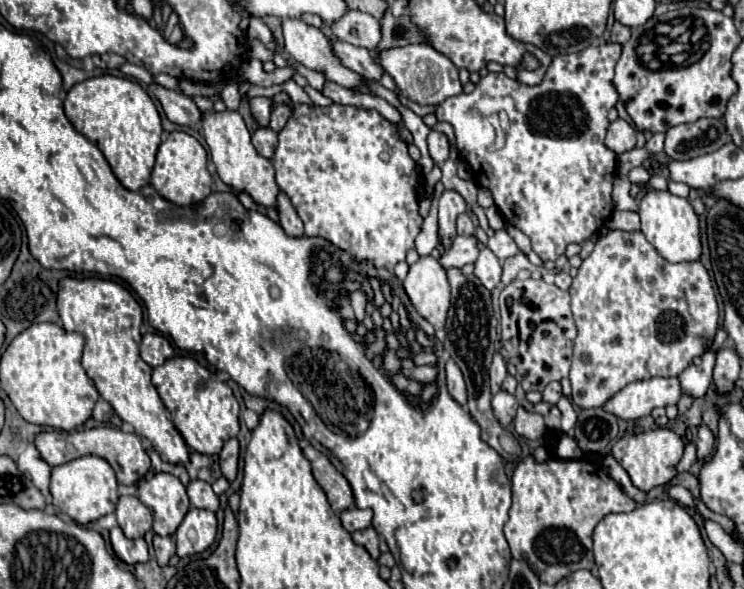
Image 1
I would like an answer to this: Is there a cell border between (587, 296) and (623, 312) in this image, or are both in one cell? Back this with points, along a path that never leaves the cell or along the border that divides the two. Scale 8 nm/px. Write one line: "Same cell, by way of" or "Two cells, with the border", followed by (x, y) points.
Same cell, by way of (602, 303)

